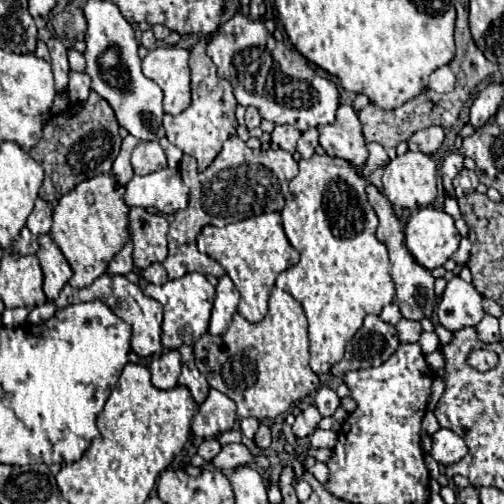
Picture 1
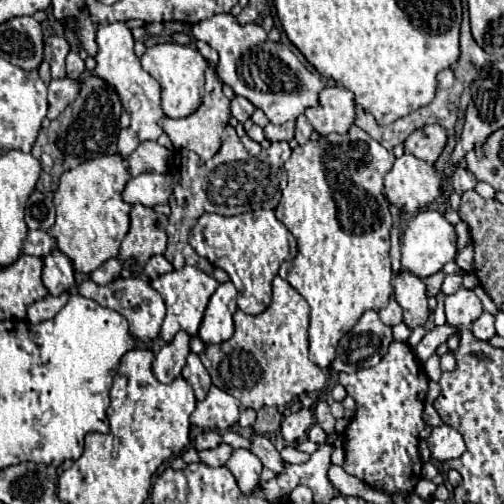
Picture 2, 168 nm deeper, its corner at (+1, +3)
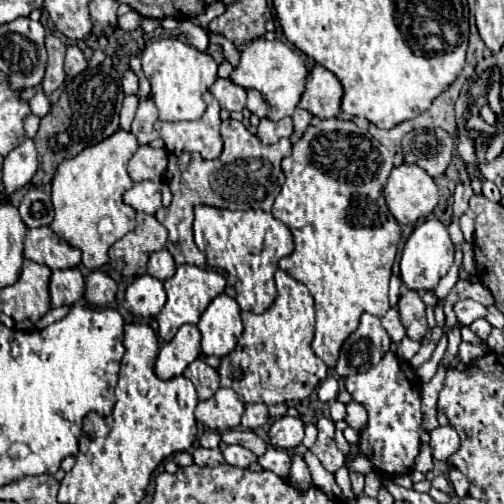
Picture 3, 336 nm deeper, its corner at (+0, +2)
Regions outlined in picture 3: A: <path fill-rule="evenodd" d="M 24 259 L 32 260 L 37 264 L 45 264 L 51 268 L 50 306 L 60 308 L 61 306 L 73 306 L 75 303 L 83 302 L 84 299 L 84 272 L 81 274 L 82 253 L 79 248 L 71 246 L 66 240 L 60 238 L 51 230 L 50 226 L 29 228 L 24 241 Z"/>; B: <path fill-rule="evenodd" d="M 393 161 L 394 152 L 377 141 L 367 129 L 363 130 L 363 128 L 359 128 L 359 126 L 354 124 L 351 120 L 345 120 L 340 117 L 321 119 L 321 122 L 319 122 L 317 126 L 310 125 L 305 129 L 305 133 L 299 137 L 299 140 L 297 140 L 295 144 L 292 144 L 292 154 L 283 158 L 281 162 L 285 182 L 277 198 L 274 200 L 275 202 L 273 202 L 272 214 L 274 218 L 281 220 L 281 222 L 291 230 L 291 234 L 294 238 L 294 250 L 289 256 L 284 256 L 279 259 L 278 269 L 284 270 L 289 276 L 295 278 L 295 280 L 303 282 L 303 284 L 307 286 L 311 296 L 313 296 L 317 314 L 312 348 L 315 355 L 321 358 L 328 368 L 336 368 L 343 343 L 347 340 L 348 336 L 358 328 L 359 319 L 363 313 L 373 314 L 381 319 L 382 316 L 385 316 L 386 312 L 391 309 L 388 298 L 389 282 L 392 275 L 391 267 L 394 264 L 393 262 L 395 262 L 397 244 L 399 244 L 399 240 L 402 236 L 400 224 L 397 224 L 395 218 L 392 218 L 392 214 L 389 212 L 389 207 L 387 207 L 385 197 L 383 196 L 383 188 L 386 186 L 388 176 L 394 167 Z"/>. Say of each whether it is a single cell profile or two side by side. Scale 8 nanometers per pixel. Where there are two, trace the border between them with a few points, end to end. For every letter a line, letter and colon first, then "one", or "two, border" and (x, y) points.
A: two, border (80, 268), (69, 267), (51, 270)
B: one

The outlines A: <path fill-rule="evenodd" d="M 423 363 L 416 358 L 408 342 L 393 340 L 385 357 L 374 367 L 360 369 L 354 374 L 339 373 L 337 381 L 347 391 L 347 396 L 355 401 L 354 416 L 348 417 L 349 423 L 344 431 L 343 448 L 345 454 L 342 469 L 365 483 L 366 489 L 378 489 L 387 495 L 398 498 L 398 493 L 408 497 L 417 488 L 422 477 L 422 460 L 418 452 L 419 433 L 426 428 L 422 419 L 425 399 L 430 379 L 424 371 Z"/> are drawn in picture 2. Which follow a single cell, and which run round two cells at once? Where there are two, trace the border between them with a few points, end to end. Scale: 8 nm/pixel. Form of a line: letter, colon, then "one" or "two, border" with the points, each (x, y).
A: one

